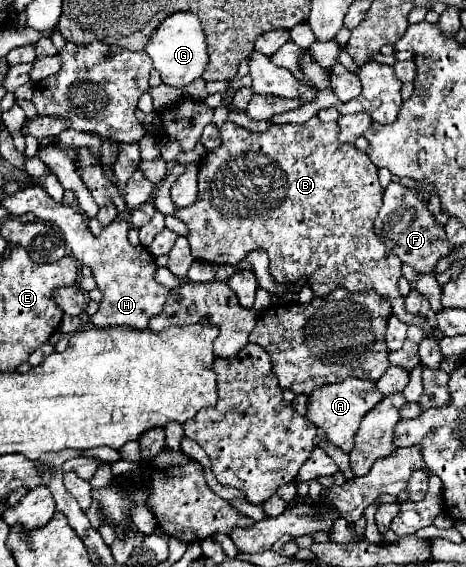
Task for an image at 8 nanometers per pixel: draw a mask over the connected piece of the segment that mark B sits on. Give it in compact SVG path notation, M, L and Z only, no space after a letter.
M314 116L304 124L270 126L264 132L248 132L226 122L220 128L220 134L222 144L210 150L200 162L198 200L176 212L176 218L190 228L188 242L194 260L208 264L236 264L252 250L264 250L270 258L270 276L278 284L292 284L306 278L316 298L324 298L336 288L346 288L350 292L376 290L392 302L394 316L408 326L424 326L432 338L428 320L404 310L404 300L398 292L402 262L378 240L372 228L384 196L384 188L378 182L378 168L366 152L338 140L336 122L322 122Z

